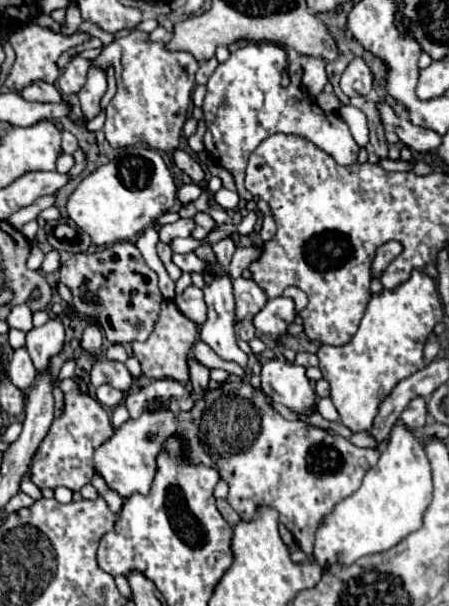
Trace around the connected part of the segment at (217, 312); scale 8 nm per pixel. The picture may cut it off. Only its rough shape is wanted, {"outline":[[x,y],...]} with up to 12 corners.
{"outline":[[204,275],[208,319],[200,339],[224,361],[246,367],[248,355],[234,331],[232,281]]}

